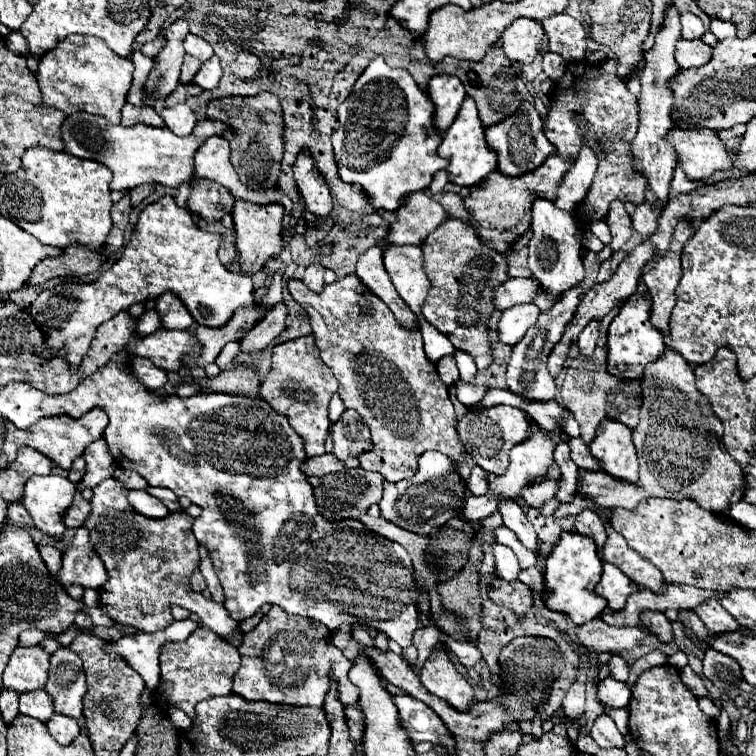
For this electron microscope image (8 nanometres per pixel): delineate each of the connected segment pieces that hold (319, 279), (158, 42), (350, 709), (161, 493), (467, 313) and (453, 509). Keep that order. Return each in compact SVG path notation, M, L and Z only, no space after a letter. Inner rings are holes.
M314 262L306 268L306 274L302 278L302 282L312 290L312 292L322 292L324 290L324 266Z
M156 36L156 40L152 40L152 42L148 42L148 44L144 44L140 50L142 50L142 54L144 56L150 56L150 58L154 58L162 48L164 48L164 44L166 44L166 40L164 40L164 36Z
M346 706L344 708L344 716L348 720L352 742L360 744L362 736L364 736L364 714L362 714L362 710L358 706Z
M148 488L148 494L160 498L164 502L164 506L168 508L168 512L178 512L180 510L180 504L178 504L178 498L170 492L170 490L164 490L164 488Z
M448 218L434 232L428 234L424 244L420 246L424 254L424 272L430 280L428 298L424 302L422 314L434 324L456 350L466 352L474 358L476 368L484 372L492 362L492 350L486 338L486 322L490 318L492 308L492 290L508 280L506 276L506 256L488 250L486 258L482 254L484 244L476 240L476 232L468 228L464 222L456 218ZM484 288L486 288L486 304L484 304Z
M424 452L420 456L420 472L410 480L386 482L380 506L380 516L404 530L416 534L430 534L434 528L444 526L450 518L460 514L468 488L462 484L460 476L452 470L452 460L440 452Z

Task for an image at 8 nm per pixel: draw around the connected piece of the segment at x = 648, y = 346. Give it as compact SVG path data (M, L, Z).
M634 294L632 298L628 298L618 316L612 320L612 324L608 326L608 362L606 368L612 376L620 378L620 380L640 380L642 370L648 362L656 360L666 348L662 342L662 334L650 324L650 302L648 298L642 298L642 294Z

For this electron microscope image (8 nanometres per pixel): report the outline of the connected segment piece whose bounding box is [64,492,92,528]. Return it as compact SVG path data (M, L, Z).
M76 492L72 508L68 510L68 516L64 516L64 524L68 524L68 528L80 528L86 522L86 518L90 516L90 512L92 512L90 502L84 500L80 492Z

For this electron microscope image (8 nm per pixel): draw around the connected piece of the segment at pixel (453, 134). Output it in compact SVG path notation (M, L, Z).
M466 98L462 102L462 108L460 108L454 124L444 132L438 154L450 162L446 168L450 182L464 186L464 188L480 186L486 180L486 176L496 170L496 154L488 148L488 144L484 140L484 128L480 124L480 118L476 116L476 104L470 98Z

